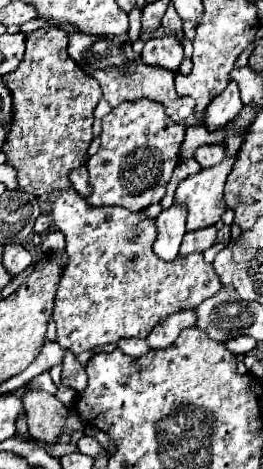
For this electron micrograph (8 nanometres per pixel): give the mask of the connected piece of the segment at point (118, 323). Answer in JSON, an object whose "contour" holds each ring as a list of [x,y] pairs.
{"contour":[[[73,188],[63,192],[53,192],[49,196],[51,218],[67,238],[67,256],[69,262],[65,266],[53,320],[57,324],[57,344],[73,354],[81,354],[95,346],[105,346],[109,342],[119,342],[121,338],[147,338],[151,328],[159,324],[159,320],[167,318],[173,312],[197,308],[203,300],[215,296],[221,288],[221,280],[215,274],[211,264],[205,264],[201,252],[193,252],[189,256],[177,256],[171,262],[159,260],[151,248],[157,236],[155,218],[147,218],[145,212],[131,212],[119,206],[99,206],[91,208],[83,196],[79,196]]]}

